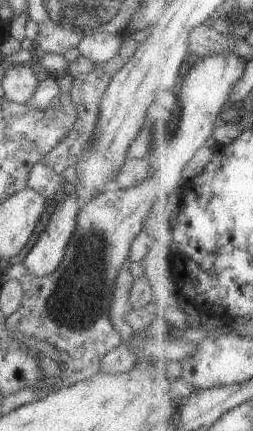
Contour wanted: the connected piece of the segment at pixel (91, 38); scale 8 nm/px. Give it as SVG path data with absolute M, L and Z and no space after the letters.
M100 32L82 36L82 39L79 39L76 43L75 48L79 55L97 65L110 58L117 60L117 51L121 41L120 35Z

